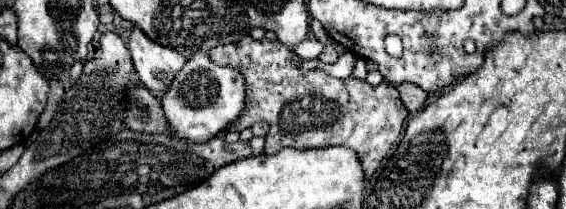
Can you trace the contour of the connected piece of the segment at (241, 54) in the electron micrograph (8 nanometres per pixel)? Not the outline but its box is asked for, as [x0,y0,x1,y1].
[209,36,409,178]

